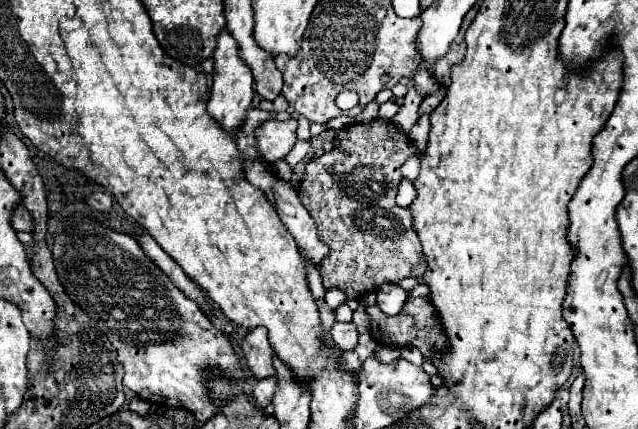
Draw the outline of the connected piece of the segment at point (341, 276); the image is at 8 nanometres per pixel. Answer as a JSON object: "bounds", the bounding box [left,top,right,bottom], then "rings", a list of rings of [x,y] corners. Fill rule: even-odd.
{"bounds":[299,119,427,299],"rings":[[[375,119],[371,123],[355,123],[355,125],[349,125],[349,127],[343,127],[341,131],[337,131],[337,137],[335,137],[335,147],[329,151],[329,153],[323,153],[321,157],[309,161],[305,165],[305,173],[301,177],[301,187],[299,187],[299,199],[301,203],[305,205],[305,209],[309,211],[309,215],[315,219],[315,225],[317,225],[317,235],[319,239],[329,247],[329,253],[323,257],[321,261],[321,267],[319,267],[319,273],[323,277],[323,285],[325,289],[341,289],[349,299],[361,299],[363,295],[367,293],[373,293],[377,291],[383,283],[399,283],[401,279],[405,277],[415,277],[415,279],[421,279],[421,275],[425,273],[427,269],[427,261],[425,261],[425,255],[421,251],[421,243],[419,243],[419,237],[413,229],[413,215],[411,215],[411,209],[409,207],[399,207],[395,197],[397,197],[397,185],[401,181],[401,165],[405,163],[407,157],[415,155],[417,149],[409,143],[409,139],[405,135],[401,135],[395,125],[391,121],[385,121],[385,119]],[[329,169],[335,171],[335,175],[329,175]]]}

